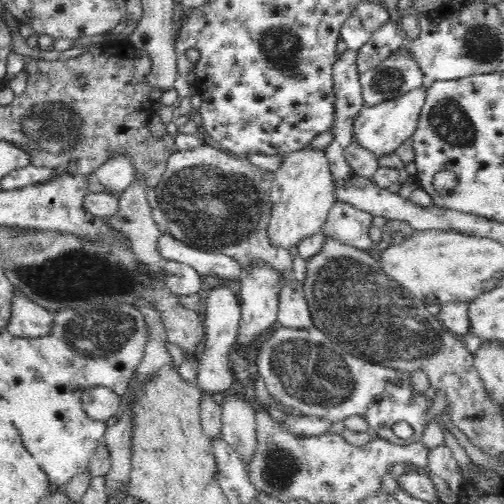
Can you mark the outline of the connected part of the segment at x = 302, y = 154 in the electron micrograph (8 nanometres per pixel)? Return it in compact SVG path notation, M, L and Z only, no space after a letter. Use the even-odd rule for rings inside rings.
M304 148L284 157L282 166L274 174L271 184L271 206L266 229L266 239L273 248L292 250L299 248L314 234L323 233L329 206L336 201L333 193L333 177L328 161L322 152Z

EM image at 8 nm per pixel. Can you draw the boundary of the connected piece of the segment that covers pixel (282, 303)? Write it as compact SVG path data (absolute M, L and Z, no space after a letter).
M292 280L279 292L277 320L284 328L310 330L314 327L312 313L306 300L303 284Z

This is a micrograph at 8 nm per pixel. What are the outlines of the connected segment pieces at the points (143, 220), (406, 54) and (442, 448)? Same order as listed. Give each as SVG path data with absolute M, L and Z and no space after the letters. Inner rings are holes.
M131 184L117 199L117 209L112 214L95 219L109 228L131 236L132 249L136 251L140 263L153 271L162 267L163 260L155 249L160 229L152 222L146 191L139 184Z
M409 45L396 49L384 62L361 74L365 106L400 98L425 84L425 74Z
M446 442L432 450L428 466L431 472L450 485L454 493L459 494L461 492L462 477L460 477L460 468L456 458L454 458L452 448Z

